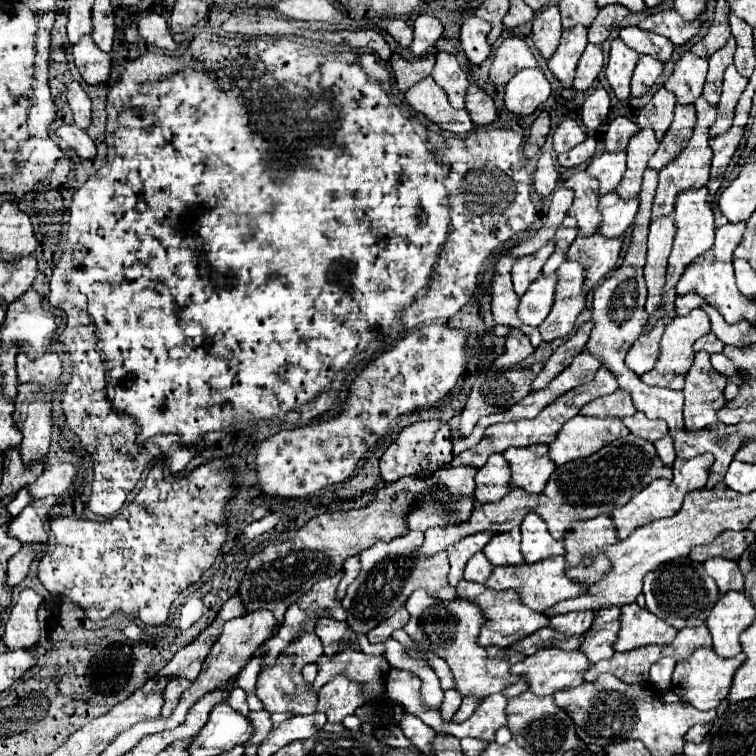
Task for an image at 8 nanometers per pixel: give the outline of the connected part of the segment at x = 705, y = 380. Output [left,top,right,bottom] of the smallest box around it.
[684,354,726,432]

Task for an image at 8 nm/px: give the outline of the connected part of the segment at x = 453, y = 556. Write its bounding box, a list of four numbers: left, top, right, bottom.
[446,532,494,586]

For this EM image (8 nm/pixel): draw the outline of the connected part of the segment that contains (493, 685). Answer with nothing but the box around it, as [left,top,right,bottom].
[404,590,522,698]

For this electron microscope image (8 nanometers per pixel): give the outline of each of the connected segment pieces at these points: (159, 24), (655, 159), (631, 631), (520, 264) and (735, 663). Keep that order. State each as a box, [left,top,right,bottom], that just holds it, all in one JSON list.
[[138,12,178,50],[648,104,696,170],[612,602,678,652],[512,242,554,296],[672,648,746,710]]

